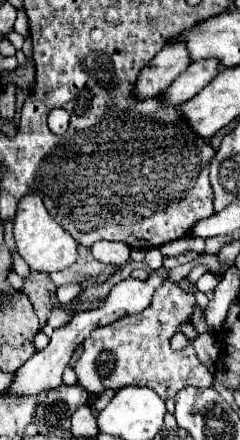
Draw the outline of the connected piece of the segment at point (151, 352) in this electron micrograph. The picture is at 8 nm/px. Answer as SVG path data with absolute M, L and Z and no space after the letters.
M203 266L193 268L187 276L187 282L191 284L189 290L183 290L177 282L167 282L157 292L157 298L153 298L153 304L141 314L125 316L111 326L93 330L93 334L83 342L85 350L75 364L79 384L89 394L103 394L107 388L119 390L123 386L145 386L155 390L163 400L175 398L175 394L187 386L211 386L213 374L197 360L193 346L179 352L173 352L169 346L171 338L179 334L185 324L191 324L191 316L197 308L195 282L205 272Z

